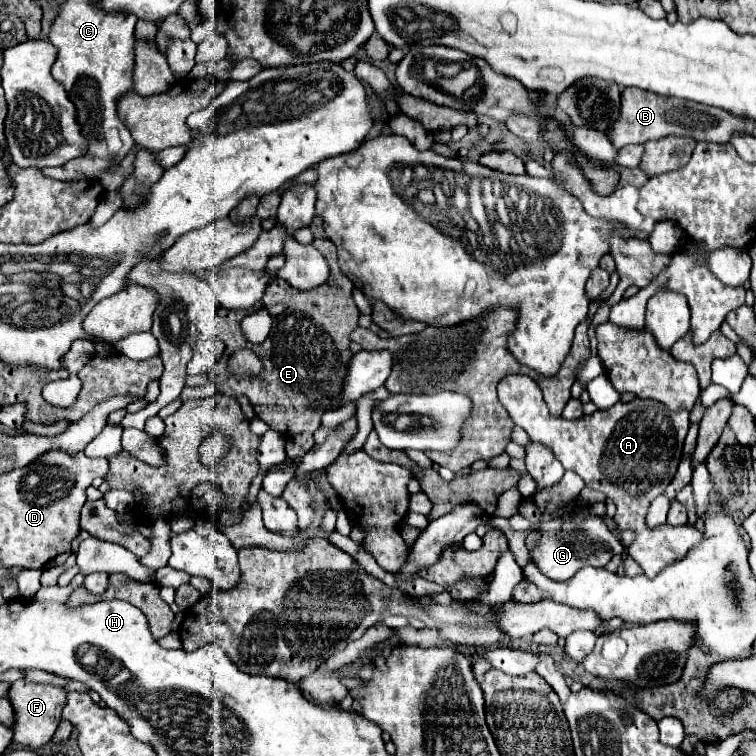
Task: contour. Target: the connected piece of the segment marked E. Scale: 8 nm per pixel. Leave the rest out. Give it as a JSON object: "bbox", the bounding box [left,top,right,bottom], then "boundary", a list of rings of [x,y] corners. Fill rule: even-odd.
{"bbox":[210,238,360,436],"boundary":[[[316,238],[312,244],[320,252],[324,252],[324,258],[328,260],[328,284],[302,292],[292,288],[286,280],[270,280],[268,288],[264,290],[264,296],[258,302],[258,306],[264,306],[274,320],[270,336],[264,340],[264,344],[250,344],[244,338],[244,332],[240,328],[240,320],[244,318],[242,310],[218,310],[220,338],[226,342],[224,358],[218,360],[210,372],[210,376],[216,380],[218,392],[226,396],[244,394],[254,406],[256,416],[264,420],[272,430],[278,430],[284,436],[306,430],[314,432],[316,424],[320,424],[322,412],[308,412],[302,406],[304,394],[306,398],[310,398],[322,392],[324,396],[334,398],[340,392],[344,374],[348,370],[348,362],[352,358],[352,352],[348,348],[348,334],[358,326],[360,316],[352,300],[354,286],[350,278],[346,278],[338,268],[336,246],[326,238]],[[236,350],[252,350],[256,356],[260,356],[264,372],[260,372],[260,376],[236,376],[234,372],[230,372],[228,356],[232,356],[232,352]]]}

